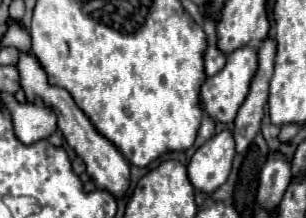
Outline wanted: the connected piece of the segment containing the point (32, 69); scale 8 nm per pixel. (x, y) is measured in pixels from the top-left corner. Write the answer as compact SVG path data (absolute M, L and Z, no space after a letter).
M19 51L19 59L17 59L17 71L19 71L19 83L21 83L21 89L25 91L27 95L27 101L29 103L35 103L39 107L49 107L57 113L61 125L59 129L63 131L63 137L65 141L69 143L69 147L75 149L75 153L85 161L87 165L87 173L91 175L91 179L95 181L97 189L105 189L109 191L111 195L115 197L121 197L125 193L125 189L129 187L129 163L125 161L125 157L121 155L121 151L107 139L103 137L95 127L93 123L87 119L87 115L75 105L75 101L71 99L71 95L61 89L61 87L53 87L49 85L47 81L47 73L43 71L41 63L35 59L33 53L25 53L25 51Z

